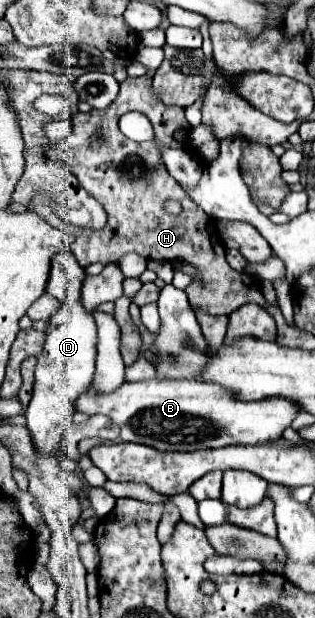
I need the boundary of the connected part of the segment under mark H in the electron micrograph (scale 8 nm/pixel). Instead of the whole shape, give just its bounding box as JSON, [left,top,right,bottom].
[28,75,254,315]

